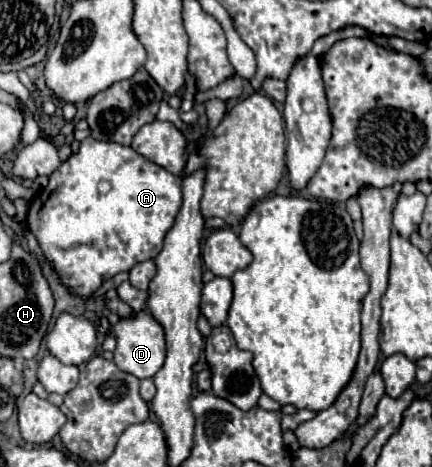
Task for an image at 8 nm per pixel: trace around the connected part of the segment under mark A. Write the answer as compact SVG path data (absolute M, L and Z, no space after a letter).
M86 137L80 143L80 151L70 155L52 175L50 183L30 203L26 225L40 243L46 261L56 271L60 283L70 295L90 299L106 279L120 271L130 271L136 263L154 259L164 235L174 223L174 217L182 205L182 179L174 177L166 169L146 161L134 153L132 147L110 145Z

